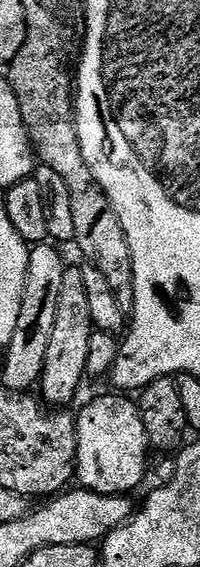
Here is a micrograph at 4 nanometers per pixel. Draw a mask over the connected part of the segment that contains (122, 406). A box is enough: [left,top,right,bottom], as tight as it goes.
[76,396,150,495]

